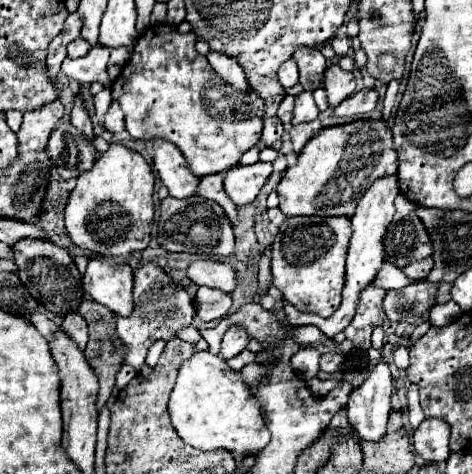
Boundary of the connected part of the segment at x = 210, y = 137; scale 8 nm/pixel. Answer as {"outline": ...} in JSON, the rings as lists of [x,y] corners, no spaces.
{"outline":[[[172,25],[148,27],[136,41],[124,75],[112,83],[112,99],[120,103],[126,131],[134,139],[164,139],[178,145],[194,175],[204,177],[228,171],[260,141],[264,99],[228,85],[194,45],[194,33],[178,33]]]}

